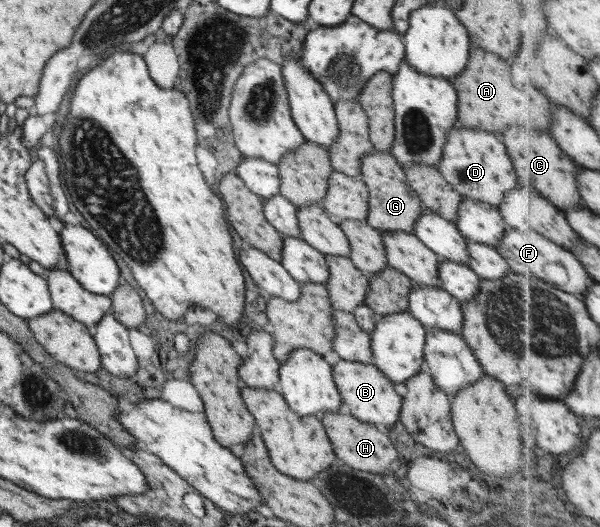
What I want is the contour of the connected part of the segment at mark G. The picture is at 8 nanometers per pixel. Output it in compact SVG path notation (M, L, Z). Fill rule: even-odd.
M372 150L359 159L359 179L368 191L367 217L365 221L377 232L401 231L412 234L415 217L423 211L421 200L405 182L403 167L400 166L390 152Z

